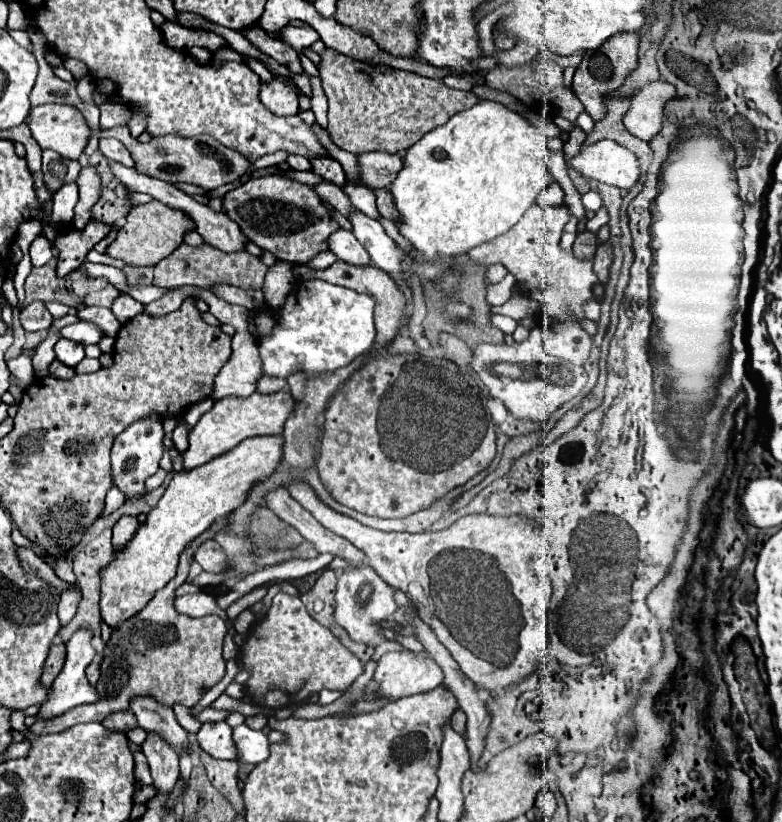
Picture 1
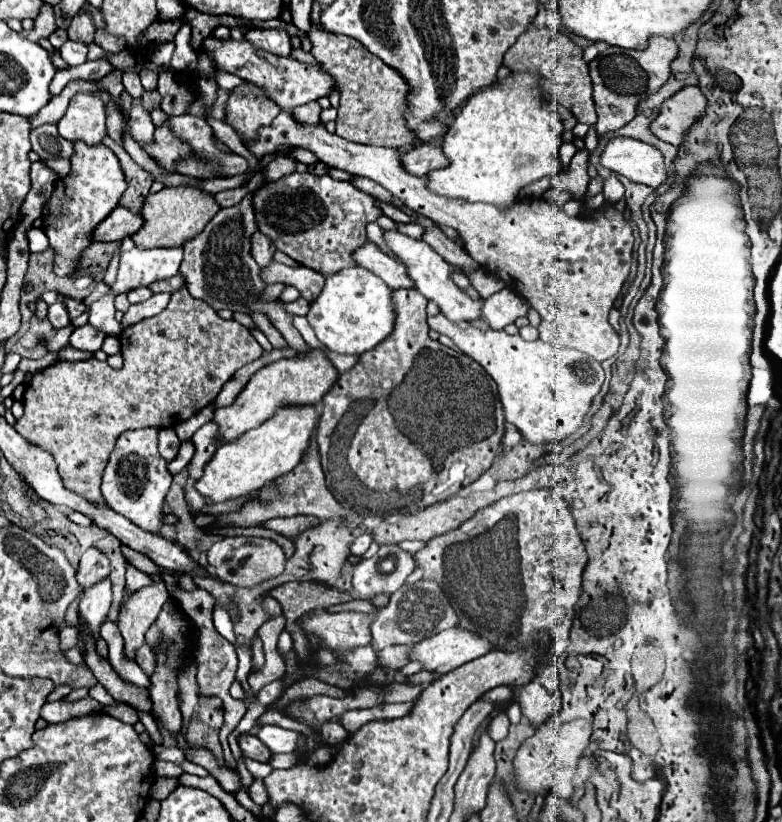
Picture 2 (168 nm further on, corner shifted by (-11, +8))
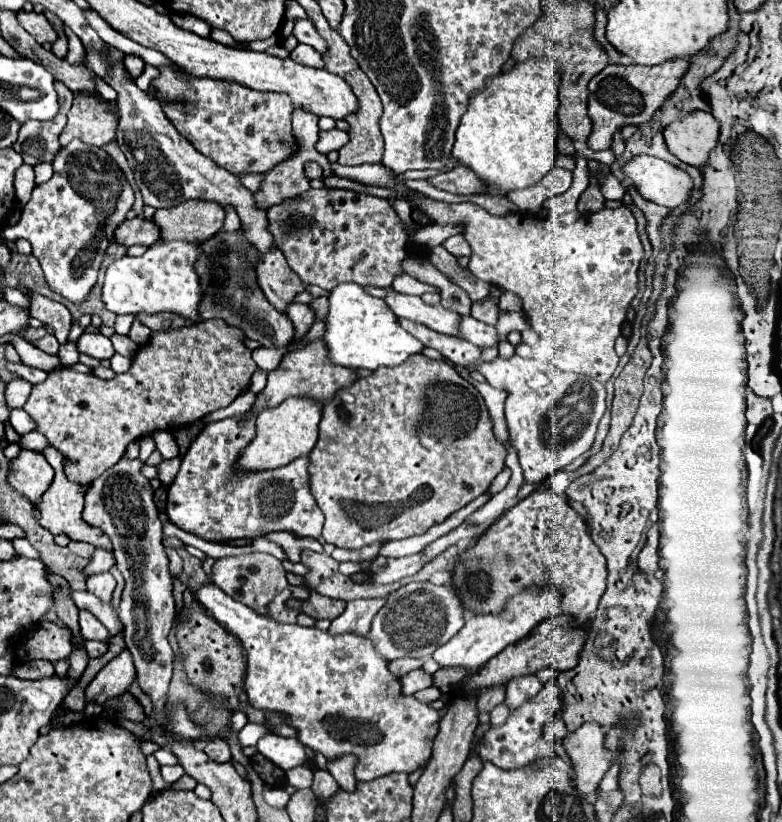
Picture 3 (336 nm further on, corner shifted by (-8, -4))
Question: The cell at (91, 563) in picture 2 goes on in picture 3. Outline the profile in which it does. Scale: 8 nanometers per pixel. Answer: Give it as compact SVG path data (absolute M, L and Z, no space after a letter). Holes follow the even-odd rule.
M101 547L95 549L93 557L91 557L91 563L87 567L87 575L93 575L93 573L101 573L101 571L109 571L111 567L115 565L115 555L113 551L105 551Z

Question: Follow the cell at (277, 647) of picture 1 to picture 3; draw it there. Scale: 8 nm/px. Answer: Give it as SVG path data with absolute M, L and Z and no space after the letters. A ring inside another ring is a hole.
M355 599L349 601L345 611L333 619L331 623L331 633L345 633L345 631L353 631L359 635L367 635L373 617L377 615L377 611L383 607L385 599Z

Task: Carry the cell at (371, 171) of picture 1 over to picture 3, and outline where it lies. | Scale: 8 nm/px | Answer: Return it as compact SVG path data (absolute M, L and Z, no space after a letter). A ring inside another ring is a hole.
M457 165L449 173L431 177L429 183L433 183L435 187L443 191L459 193L459 195L471 195L471 193L481 191L481 187L485 187L485 183L481 183L481 179L477 179L477 175L473 175L473 171L469 171L465 165Z

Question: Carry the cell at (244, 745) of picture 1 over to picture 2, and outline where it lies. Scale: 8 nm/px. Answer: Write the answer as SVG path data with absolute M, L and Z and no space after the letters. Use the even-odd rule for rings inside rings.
M278 725L260 727L256 737L270 749L270 753L292 753L296 749L296 741L298 741L296 731L282 729Z

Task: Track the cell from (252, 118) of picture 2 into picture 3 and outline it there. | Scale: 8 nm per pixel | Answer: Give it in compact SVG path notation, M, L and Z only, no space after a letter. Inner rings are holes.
M177 65L157 69L159 77L151 81L151 89L167 119L199 153L229 173L265 175L297 151L291 125L293 103L289 95L253 91L239 83L221 83L221 79L193 79L193 75L181 71Z

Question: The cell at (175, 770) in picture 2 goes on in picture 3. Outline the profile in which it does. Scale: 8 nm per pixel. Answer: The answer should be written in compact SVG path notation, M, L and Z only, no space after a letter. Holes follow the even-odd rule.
M175 765L175 767L161 767L161 775L163 775L163 779L167 781L167 783L175 783L177 779L181 779L183 777L183 767L181 765Z

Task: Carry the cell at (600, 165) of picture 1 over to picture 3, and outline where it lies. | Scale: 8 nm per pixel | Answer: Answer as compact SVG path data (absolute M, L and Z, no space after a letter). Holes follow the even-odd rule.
M637 155L625 167L625 175L635 183L637 191L663 207L679 207L691 199L693 179L687 171L651 157L651 155Z

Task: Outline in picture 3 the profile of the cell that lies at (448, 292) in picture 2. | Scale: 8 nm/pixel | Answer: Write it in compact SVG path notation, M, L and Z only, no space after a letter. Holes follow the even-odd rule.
M461 317L461 337L471 341L477 347L493 347L499 345L497 329L491 325L485 325L473 317Z

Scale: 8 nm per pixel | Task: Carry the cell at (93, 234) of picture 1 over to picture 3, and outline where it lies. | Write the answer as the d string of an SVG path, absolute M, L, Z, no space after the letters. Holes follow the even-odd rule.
M135 217L135 219L127 219L123 221L119 227L117 227L117 233L115 233L115 241L125 245L125 247L131 247L131 245L145 245L145 247L151 247L155 243L159 243L159 227L149 221L149 219L141 219L141 217Z

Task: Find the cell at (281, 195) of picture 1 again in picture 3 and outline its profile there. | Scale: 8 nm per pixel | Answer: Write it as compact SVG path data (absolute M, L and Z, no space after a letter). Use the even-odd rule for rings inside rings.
M309 189L297 199L289 199L281 205L273 205L267 209L269 231L273 231L275 243L281 251L285 251L289 267L311 285L319 285L327 291L337 287L339 283L357 283L357 285L373 285L373 287L391 287L393 279L403 273L401 263L411 257L409 251L409 235L413 229L399 219L389 199L379 199L375 195L357 193L351 189Z

